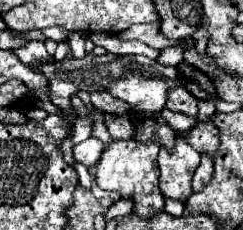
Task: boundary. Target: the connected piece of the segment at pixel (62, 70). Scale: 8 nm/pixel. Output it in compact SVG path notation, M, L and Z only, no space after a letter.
M88 53L82 59L74 59L72 55L68 55L62 61L44 61L38 67L38 73L48 79L54 105L60 109L66 109L70 105L70 97L78 91L108 91L110 95L126 101L140 113L160 113L166 103L166 91L176 85L184 85L184 79L176 71L176 67L162 67L158 61L140 55L106 53L98 57L94 53Z

